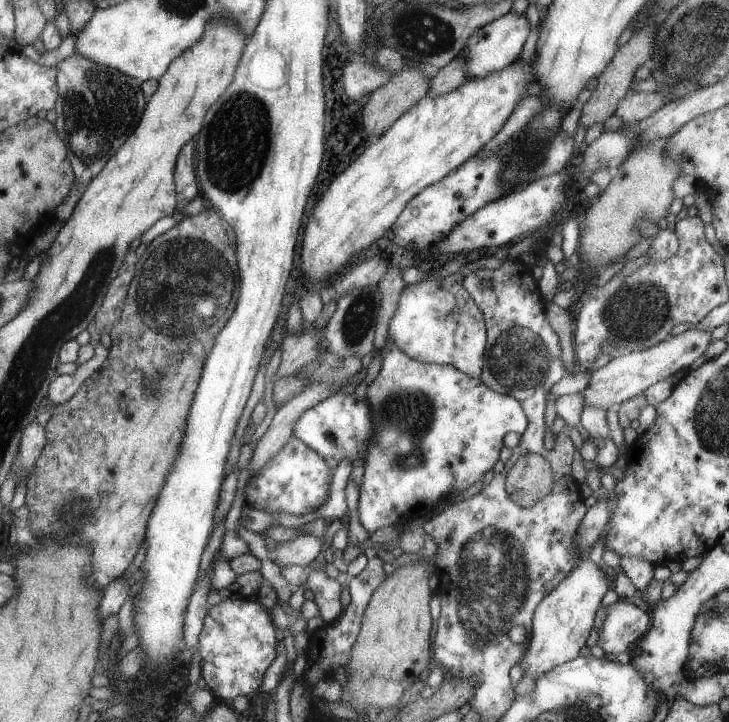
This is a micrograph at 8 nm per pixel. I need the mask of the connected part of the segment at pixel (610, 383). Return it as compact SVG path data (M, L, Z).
M683 326L670 334L662 343L642 349L629 351L612 357L605 366L593 369L590 382L579 392L583 396L584 406L597 406L603 410L616 408L626 399L643 393L652 384L671 377L673 374L688 367L707 349L710 344L711 332L695 330L693 326Z

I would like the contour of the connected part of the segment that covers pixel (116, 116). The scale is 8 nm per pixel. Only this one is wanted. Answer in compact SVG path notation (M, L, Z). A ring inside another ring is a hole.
M73 53L68 59L57 63L55 68L58 70L58 96L54 108L56 112L55 128L58 136L66 145L71 170L74 173L74 183L70 186L70 191L55 209L56 218L65 222L89 181L97 176L100 168L115 154L125 138L133 134L148 97L139 91L137 79L122 75L118 70L81 58Z

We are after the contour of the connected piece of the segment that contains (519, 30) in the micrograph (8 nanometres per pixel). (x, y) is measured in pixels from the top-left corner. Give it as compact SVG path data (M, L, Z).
M507 12L491 23L479 28L475 34L465 40L463 54L463 66L465 66L465 78L483 78L491 72L499 72L505 66L509 66L517 56L520 56L522 45L528 36L529 25L525 14Z

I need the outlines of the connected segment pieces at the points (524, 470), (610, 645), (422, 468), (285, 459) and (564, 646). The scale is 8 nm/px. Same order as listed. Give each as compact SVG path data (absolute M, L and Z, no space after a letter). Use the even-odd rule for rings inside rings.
M539 454L514 459L506 477L507 495L519 506L533 506L552 488L551 470Z
M625 599L605 606L606 613L597 633L597 646L603 653L617 656L626 652L649 629L651 616Z
M394 343L385 344L383 350L380 350L380 356L383 359L381 368L377 372L377 376L373 378L373 381L367 387L365 395L367 404L371 408L371 414L375 416L373 420L377 424L377 432L375 432L373 440L369 442L369 446L367 446L367 462L365 462L365 470L363 470L363 476L361 476L363 480L361 480L361 485L359 486L359 500L357 500L357 520L369 532L369 535L382 527L391 525L400 527L400 525L408 523L410 520L415 522L422 521L431 514L431 508L435 506L437 500L443 498L443 494L451 494L451 492L461 493L472 484L475 485L475 482L481 480L481 476L497 462L497 454L501 450L501 438L509 432L514 432L518 435L523 434L530 423L526 418L526 414L523 413L522 405L514 397L494 392L487 388L478 378L468 376L453 366L422 363L412 360L401 350L398 350Z
M289 436L279 452L265 466L249 476L243 488L243 502L267 514L300 516L311 513L324 504L329 482L331 476L325 460L299 438Z
M579 560L566 579L538 604L534 611L529 646L519 660L524 676L539 677L551 671L551 668L578 656L579 650L591 632L595 610L601 605L599 604L601 596L612 586L612 582L605 580L603 576L605 574L601 574L599 566L591 560Z

